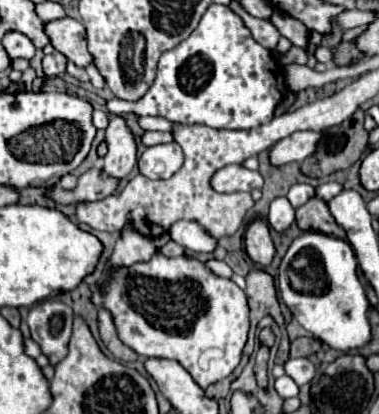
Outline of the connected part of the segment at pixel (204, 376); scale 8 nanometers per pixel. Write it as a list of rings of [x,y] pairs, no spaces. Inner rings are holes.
[[[155,251],[153,259],[145,263],[111,269],[105,285],[101,291],[92,293],[91,301],[111,313],[117,335],[127,347],[137,351],[141,357],[163,357],[181,363],[203,389],[231,375],[241,361],[241,351],[249,333],[249,307],[245,291],[239,289],[231,279],[221,279],[209,273],[195,257],[165,257],[161,251]]]

